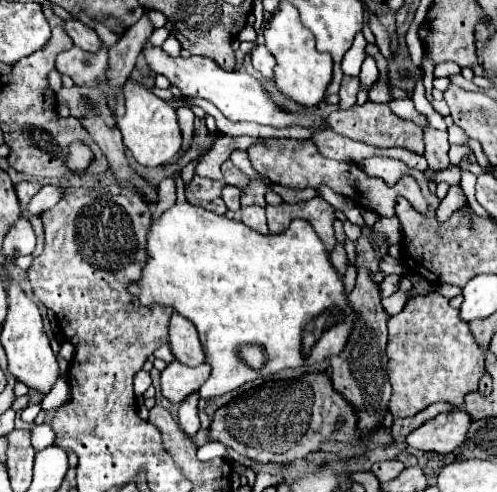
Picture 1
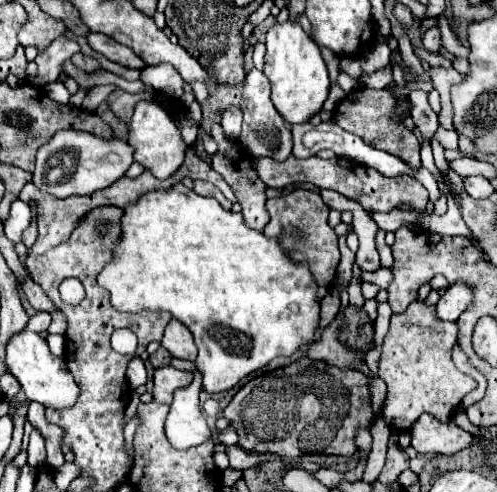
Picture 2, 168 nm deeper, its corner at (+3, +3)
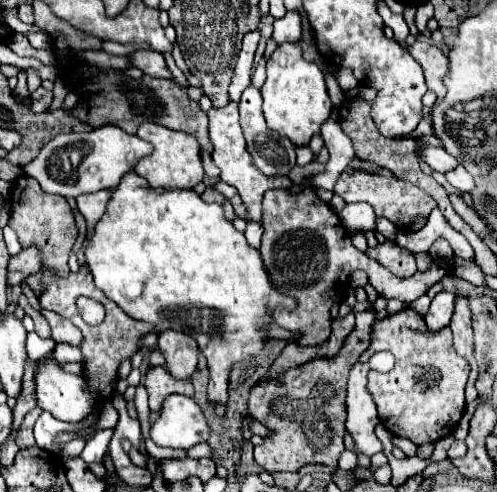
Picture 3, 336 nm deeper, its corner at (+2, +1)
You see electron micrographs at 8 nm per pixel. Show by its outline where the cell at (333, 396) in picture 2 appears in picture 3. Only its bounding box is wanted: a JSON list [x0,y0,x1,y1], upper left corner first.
[248,312,374,472]

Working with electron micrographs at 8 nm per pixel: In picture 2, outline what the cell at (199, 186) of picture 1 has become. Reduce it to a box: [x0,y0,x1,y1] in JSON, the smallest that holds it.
[193,180,231,210]

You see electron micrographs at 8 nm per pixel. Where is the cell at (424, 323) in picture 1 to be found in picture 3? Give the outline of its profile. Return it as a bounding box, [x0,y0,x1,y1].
[360,308,470,446]

